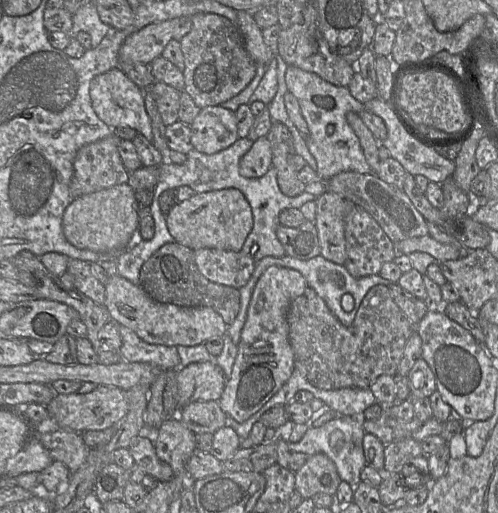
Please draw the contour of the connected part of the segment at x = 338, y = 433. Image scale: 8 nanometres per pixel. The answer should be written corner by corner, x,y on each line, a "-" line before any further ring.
337,416
320,427
309,427
299,442
288,443
290,450
312,456
323,453
329,457
336,466
342,481
354,488
361,482
360,473
366,465
363,453
363,437
366,434
360,417

